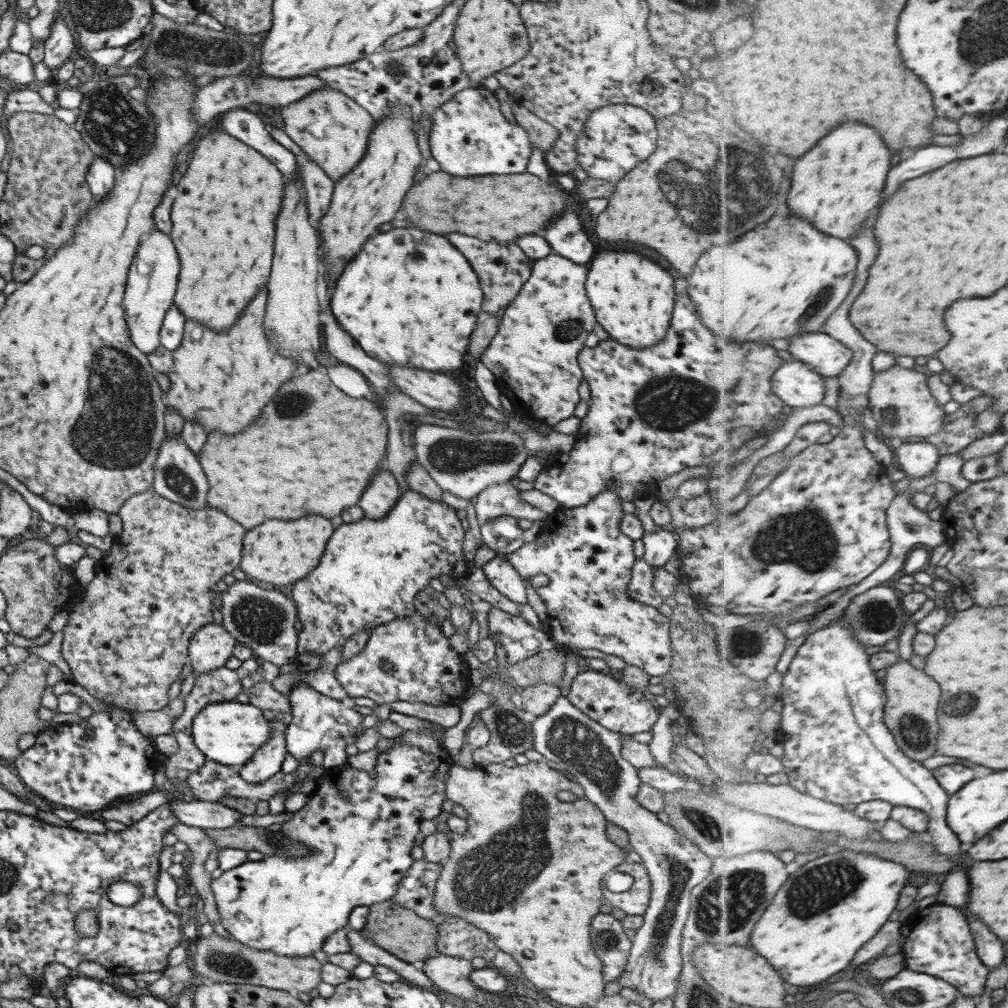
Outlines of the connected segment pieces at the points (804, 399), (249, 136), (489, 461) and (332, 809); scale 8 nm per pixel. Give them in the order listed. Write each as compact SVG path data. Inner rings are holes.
M784 361L774 376L777 394L794 409L811 407L826 398L826 377L804 361Z
M234 108L222 114L221 122L222 128L230 136L240 139L244 144L261 152L276 165L284 178L300 177L296 156L270 135L269 127L254 112L247 108Z
M418 424L413 432L417 462L424 466L437 486L452 496L468 500L482 490L508 483L516 476L531 452L514 431L486 431L477 435L460 429L433 424Z
M412 730L404 731L402 736L394 738L395 746L378 754L375 762L375 779L368 772L353 768L347 762L340 767L330 770L324 769L324 774L317 780L317 788L309 794L309 799L304 807L292 813L292 818L281 824L280 831L288 838L305 844L309 848L309 854L306 853L299 857L267 855L267 857L261 860L248 860L244 864L236 866L236 868L223 871L220 877L211 881L212 894L214 894L218 914L220 914L221 918L220 922L229 932L230 936L240 942L240 944L244 944L248 948L260 950L260 952L272 952L278 954L278 956L286 956L286 958L308 958L308 956L314 956L314 953L322 950L322 946L324 946L328 936L332 936L332 934L336 933L336 930L348 925L350 913L357 906L370 907L372 904L378 904L392 898L397 893L403 874L407 872L410 865L414 862L411 850L415 847L414 838L416 838L416 834L420 830L420 823L424 822L424 820L436 820L436 817L442 814L442 802L447 799L446 781L448 780L450 767L455 763L442 745L442 735L444 735L442 730L438 730L438 732L426 732L426 734L412 732Z

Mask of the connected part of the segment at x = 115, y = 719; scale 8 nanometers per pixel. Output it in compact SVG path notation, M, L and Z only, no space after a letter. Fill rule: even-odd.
M109 704L109 710L95 712L87 719L74 723L55 723L36 735L34 746L27 748L16 757L14 764L17 775L28 790L43 799L62 804L66 809L99 813L108 804L123 796L148 792L154 788L154 773L159 767L160 757L154 742L148 740L135 725L133 711ZM87 726L92 727L92 736L86 734Z

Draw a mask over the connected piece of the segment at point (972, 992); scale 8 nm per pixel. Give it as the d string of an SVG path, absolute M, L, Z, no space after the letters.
M936 903L919 909L906 920L902 928L902 948L906 950L907 969L947 979L958 986L962 994L979 999L986 992L991 970L978 956L976 938L968 917L958 908L951 903Z

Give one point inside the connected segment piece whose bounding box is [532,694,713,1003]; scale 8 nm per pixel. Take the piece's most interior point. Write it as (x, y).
(579, 745)

